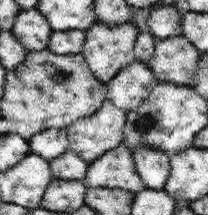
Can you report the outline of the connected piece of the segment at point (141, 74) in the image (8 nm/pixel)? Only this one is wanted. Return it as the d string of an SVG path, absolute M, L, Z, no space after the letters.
M138 59L113 77L106 85L107 96L114 106L126 112L136 110L159 84L149 65Z

